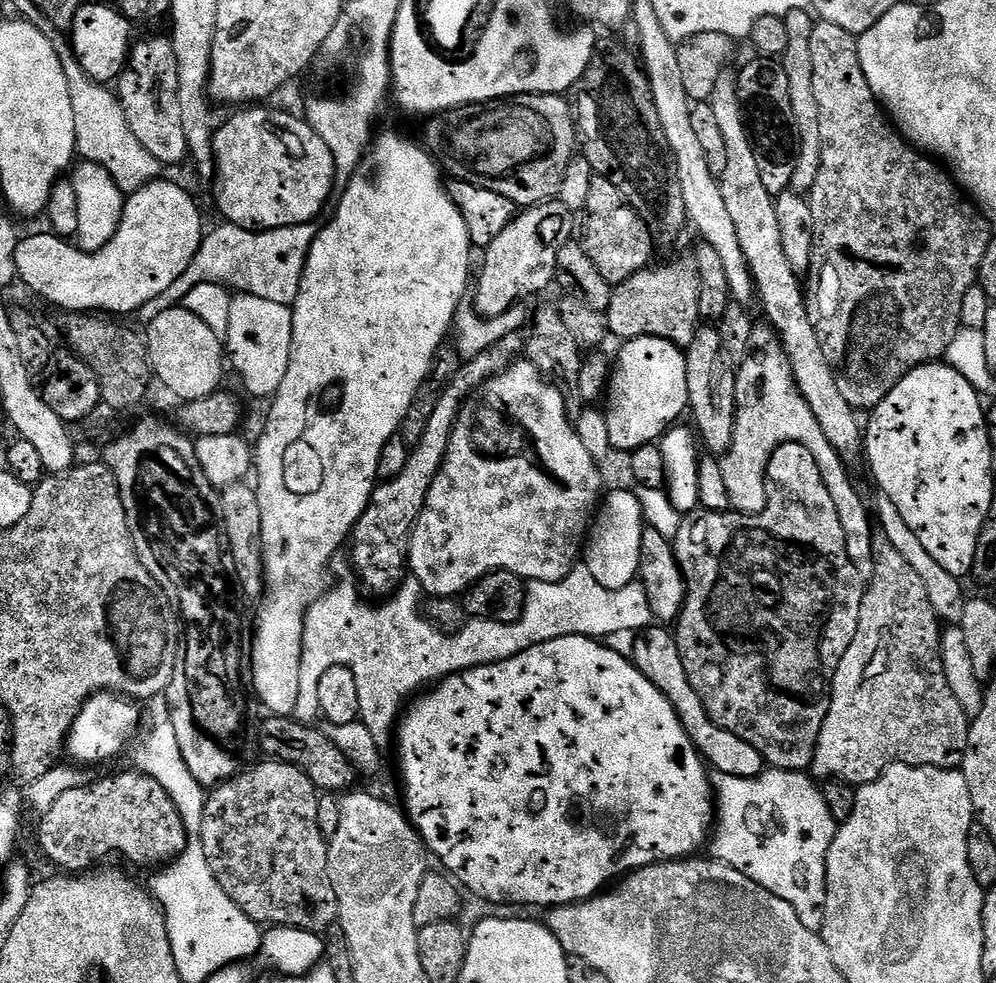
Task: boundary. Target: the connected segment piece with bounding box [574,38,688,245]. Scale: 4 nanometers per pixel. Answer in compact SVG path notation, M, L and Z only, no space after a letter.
M597 39L596 53L590 58L574 89L574 119L578 140L582 145L583 159L590 162L593 173L604 176L621 192L628 205L644 219L655 243L672 244L688 224L686 198L682 198L682 182L678 182L676 159L672 157L666 142L662 122L658 122L658 110L648 85L647 71L642 67L641 57L633 49L632 52L620 40Z

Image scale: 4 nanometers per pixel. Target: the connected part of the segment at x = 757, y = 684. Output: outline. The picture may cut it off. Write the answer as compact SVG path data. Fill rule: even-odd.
M801 444L778 446L768 463L768 504L761 512L751 516L731 510L715 512L698 507L681 519L680 529L674 537L674 547L676 561L680 564L688 587L684 608L674 625L674 635L678 654L682 654L682 666L686 666L686 674L694 690L698 690L698 698L702 698L702 706L706 706L712 721L722 726L722 730L730 730L730 734L738 734L742 742L750 742L750 746L754 746L754 750L762 754L765 765L787 772L811 769L818 734L832 701L832 679L846 650L850 650L850 642L854 642L854 634L858 634L858 618L866 587L865 577L860 576L854 562L850 562L850 554L846 550L846 534L842 530L842 521L838 519L838 506L834 506L834 498L830 498L830 490L814 454L810 454L810 450Z

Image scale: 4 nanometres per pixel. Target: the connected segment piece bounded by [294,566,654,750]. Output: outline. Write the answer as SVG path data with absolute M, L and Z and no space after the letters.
M585 566L573 568L572 573L558 582L531 581L524 593L524 609L512 624L494 622L487 618L472 618L464 623L457 632L440 632L422 615L422 596L417 585L404 582L396 591L387 597L388 609L364 608L358 597L348 596L344 592L329 591L327 595L316 601L309 608L304 619L304 637L302 638L302 658L300 659L300 677L298 678L298 702L294 705L295 719L301 724L311 725L317 719L318 682L322 682L322 674L330 670L330 666L346 666L354 674L354 682L358 685L360 714L358 720L373 734L374 742L381 749L387 749L393 743L394 729L402 715L402 709L425 686L435 685L455 672L464 672L467 668L477 668L483 664L497 664L500 660L508 660L535 644L545 644L563 636L590 636L605 638L618 630L630 630L639 633L653 623L650 610L650 598L646 598L646 590L639 582L633 582L621 589L606 589L599 585Z

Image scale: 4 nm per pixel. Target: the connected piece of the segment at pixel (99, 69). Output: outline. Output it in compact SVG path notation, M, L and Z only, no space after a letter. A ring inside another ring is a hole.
M111 3L83 4L70 29L71 44L76 52L79 71L84 71L81 73L97 84L108 86L119 81L120 75L128 67L128 53L131 52L134 43L132 28L133 21L123 16Z

